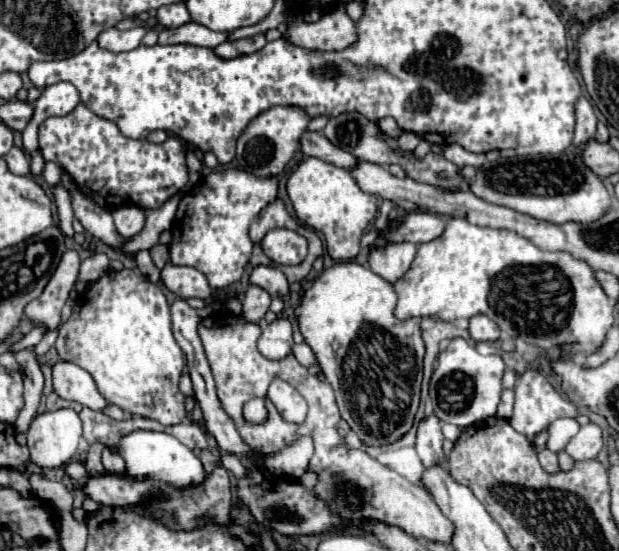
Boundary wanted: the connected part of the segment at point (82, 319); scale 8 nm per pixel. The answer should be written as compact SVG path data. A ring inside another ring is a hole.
M135 270L107 272L91 288L87 288L75 300L71 318L59 328L59 338L55 348L65 362L73 362L79 368L87 370L101 396L109 404L117 404L123 412L137 414L161 424L173 426L183 422L189 412L185 410L185 396L179 390L179 376L185 366L185 354L173 338L171 316L165 294L159 286L149 282L143 274Z

